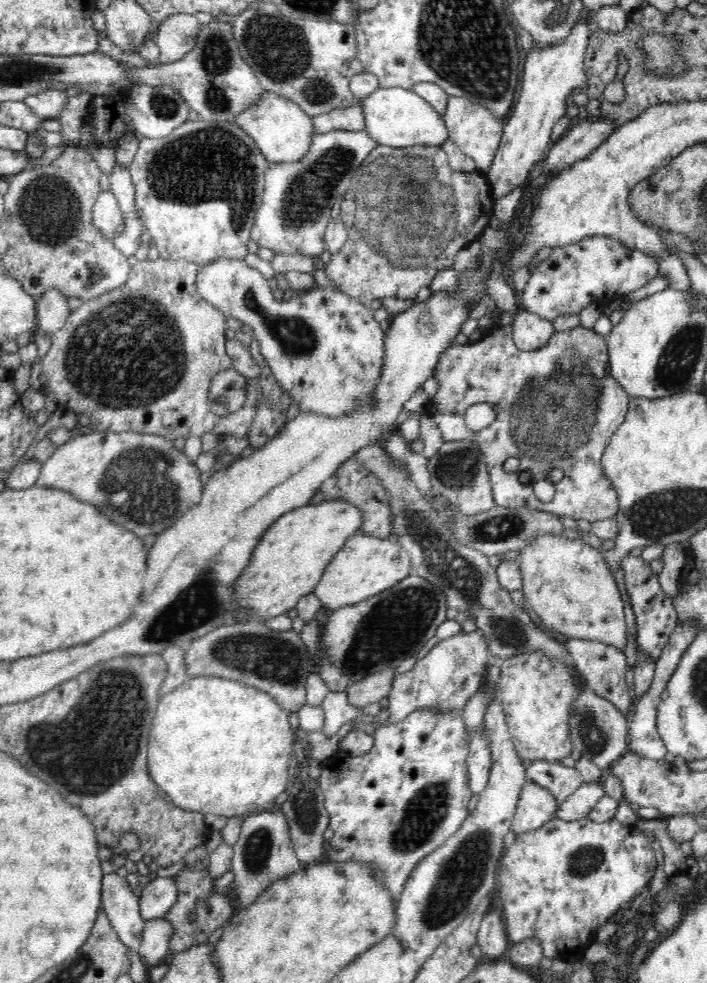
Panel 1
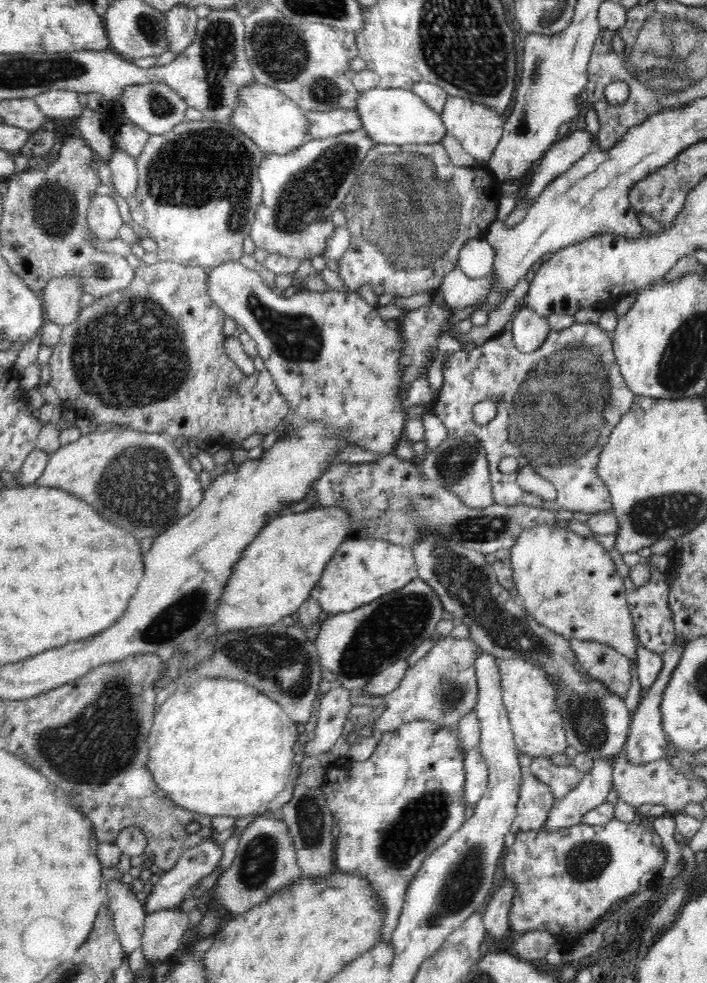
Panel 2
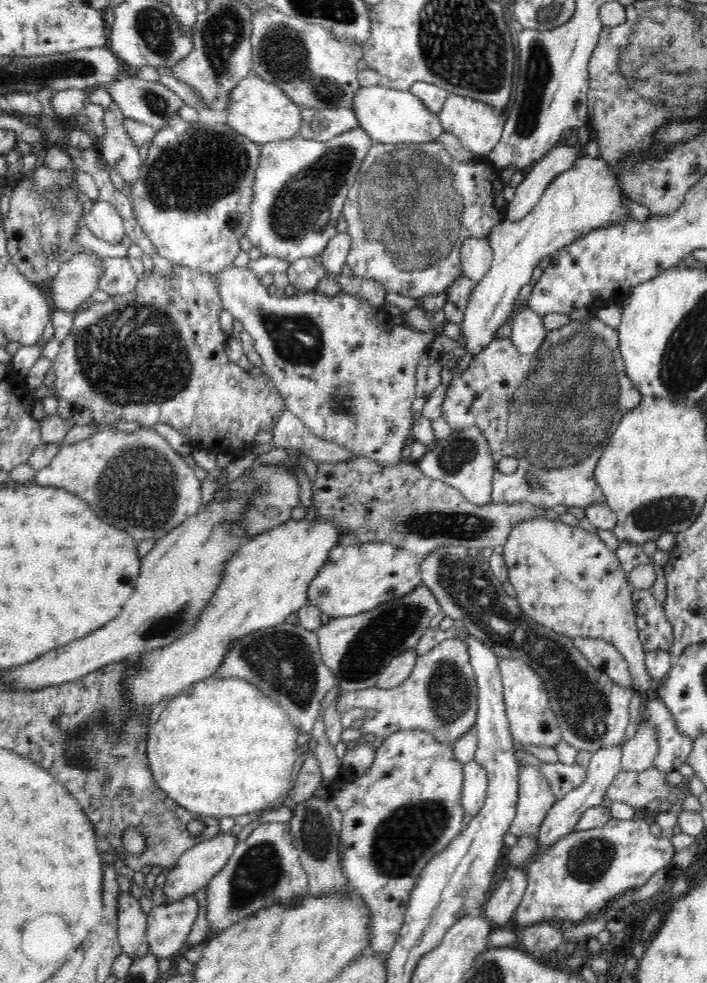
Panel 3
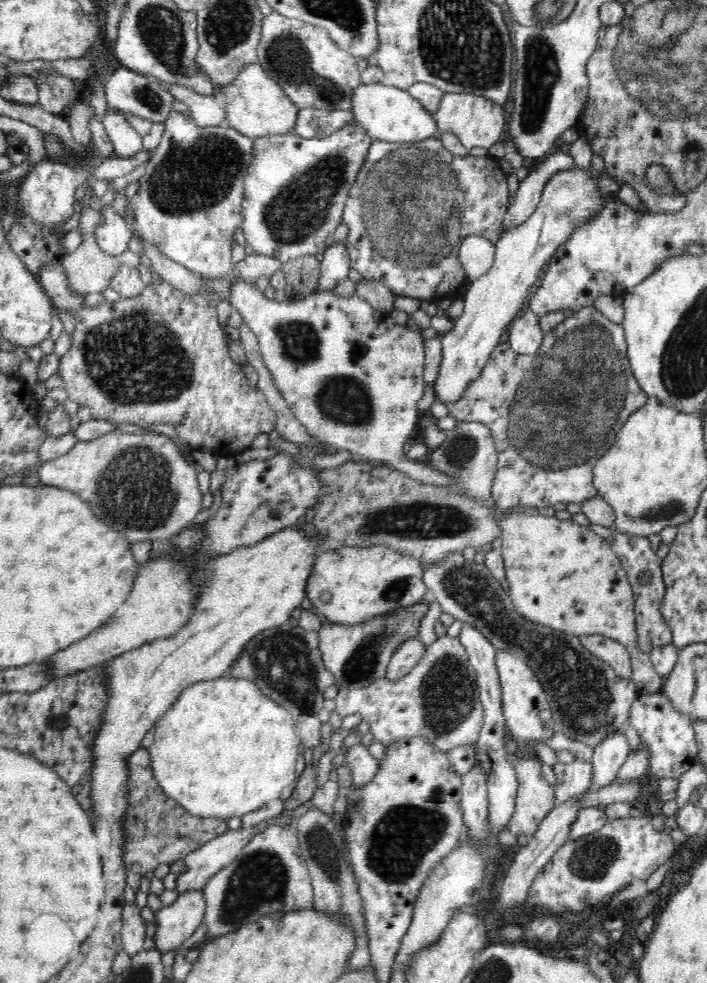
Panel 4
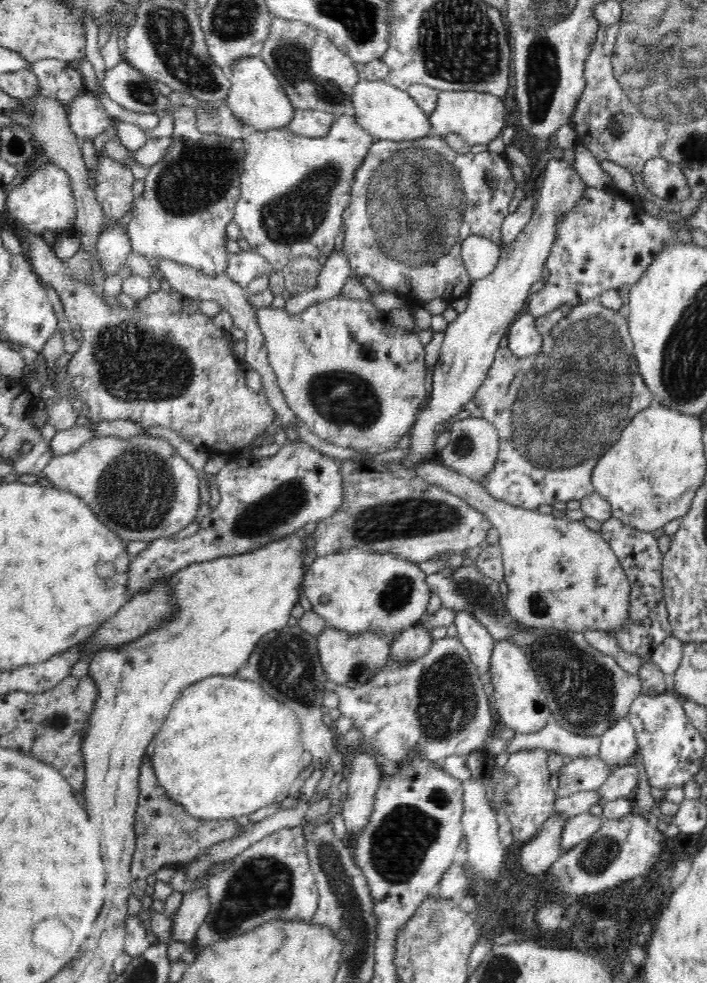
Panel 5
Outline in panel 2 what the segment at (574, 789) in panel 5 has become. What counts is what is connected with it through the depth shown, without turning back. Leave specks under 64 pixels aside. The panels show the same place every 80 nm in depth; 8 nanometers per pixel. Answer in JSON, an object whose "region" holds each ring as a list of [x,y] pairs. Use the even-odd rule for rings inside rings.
{"region":[[[534,757],[527,770],[550,787],[556,799],[564,798],[573,788],[578,787],[584,776],[584,772],[573,764],[554,765],[546,757]]]}

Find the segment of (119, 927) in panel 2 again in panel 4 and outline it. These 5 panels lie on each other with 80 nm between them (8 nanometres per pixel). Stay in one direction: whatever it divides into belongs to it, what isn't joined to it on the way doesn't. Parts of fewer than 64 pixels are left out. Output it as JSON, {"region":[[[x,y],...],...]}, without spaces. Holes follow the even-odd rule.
{"region":[[[138,904],[122,906],[122,930],[121,943],[122,950],[133,957],[138,952],[142,952],[144,948],[144,940],[146,940],[146,920],[140,913]]]}

